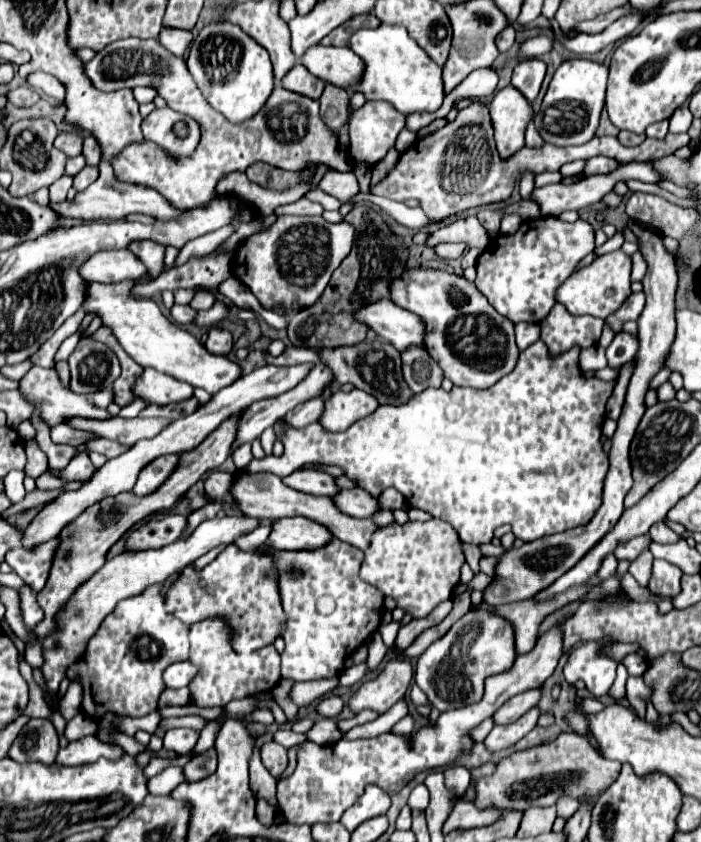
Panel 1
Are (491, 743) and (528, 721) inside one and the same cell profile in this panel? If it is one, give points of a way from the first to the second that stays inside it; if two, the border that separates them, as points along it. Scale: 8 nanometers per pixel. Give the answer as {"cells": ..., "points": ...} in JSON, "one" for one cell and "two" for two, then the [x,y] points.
{"cells":"one","points":[[509,734]]}

